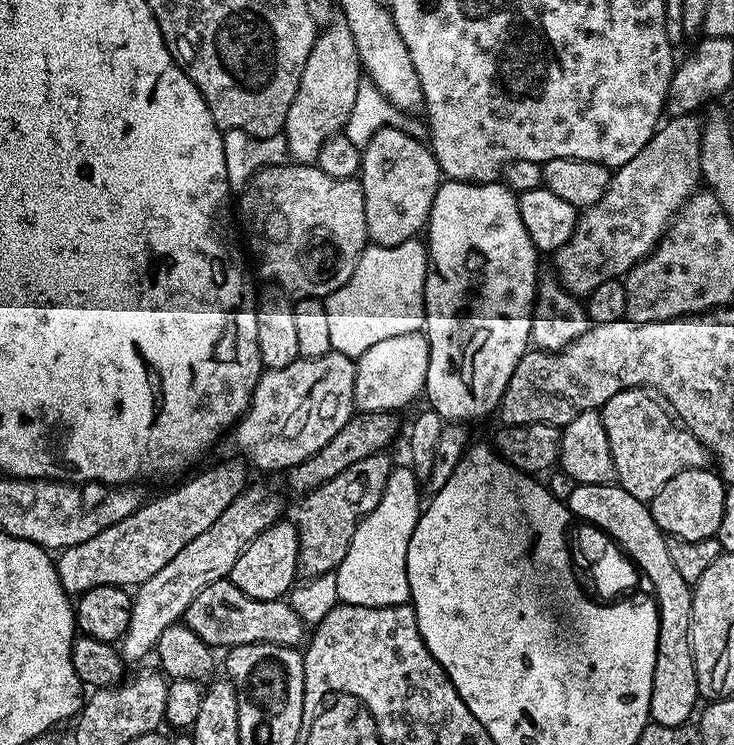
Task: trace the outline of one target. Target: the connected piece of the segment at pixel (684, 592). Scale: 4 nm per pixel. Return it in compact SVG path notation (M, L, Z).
M615 482L577 484L574 494L570 494L566 501L566 507L577 521L601 528L644 571L646 578L650 578L658 614L658 646L650 694L650 720L651 723L662 726L689 723L697 711L696 700L701 699L692 657L693 585L688 584L686 578L682 578L682 574L678 574L678 569L674 567L668 549L668 537L654 522L651 507L645 501L634 498L634 494L626 494L626 490Z

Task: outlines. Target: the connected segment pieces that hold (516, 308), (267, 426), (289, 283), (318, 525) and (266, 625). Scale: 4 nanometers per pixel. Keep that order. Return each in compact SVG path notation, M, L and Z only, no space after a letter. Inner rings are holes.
M445 179L441 183L438 194L434 194L434 206L430 210L430 218L426 225L426 247L428 250L428 277L424 283L424 326L423 331L428 338L428 370L424 383L423 395L428 396L431 411L438 413L445 422L469 422L480 420L497 411L500 399L510 382L510 374L514 374L514 366L518 366L520 359L530 348L532 334L532 306L536 302L536 286L538 271L536 259L538 253L530 234L526 234L526 226L522 226L520 217L520 202L517 193L513 192L503 182L481 182L468 184L465 180Z
M333 351L318 358L295 360L290 366L261 371L250 406L230 432L241 452L237 453L253 469L279 474L310 458L351 419L356 408L355 377L356 360Z
M285 162L282 164L275 164L269 168L263 168L258 170L252 175L248 180L248 185L246 185L243 190L239 193L240 196L240 216L244 219L244 232L248 235L248 248L247 251L250 253L252 251L252 256L256 259L256 268L265 276L265 281L271 282L273 285L279 286L284 289L285 292L289 294L295 294L297 297L303 298L306 296L315 296L317 298L327 298L334 290L338 290L342 287L345 282L350 278L350 274L354 274L354 266L358 266L358 258L364 253L365 248L369 247L370 241L368 238L368 231L366 230L366 202L364 201L364 195L362 194L362 186L360 185L359 179L353 178L347 180L346 178L330 178L330 174L322 174L322 170L316 167L315 164L298 164L295 162Z
M388 454L363 458L325 484L318 485L300 500L300 513L294 517L300 547L296 570L304 580L335 572L342 558L346 558L350 542L354 542L354 530L358 530L364 516L378 506L393 467L394 461Z
M228 578L214 582L210 586L206 586L206 590L199 592L194 598L194 602L190 602L190 606L184 611L182 623L190 630L194 630L194 634L198 634L198 638L202 638L202 642L206 642L213 650L219 650L219 648L227 650L247 644L277 644L299 649L306 640L306 626L302 622L302 618L298 618L298 614L292 609L291 603L287 599L250 598L246 594L242 594L242 590L238 590L238 586L234 586L231 579Z

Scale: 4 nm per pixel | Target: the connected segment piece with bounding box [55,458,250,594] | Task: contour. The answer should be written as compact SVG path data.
M243 459L224 460L214 468L197 474L193 480L177 486L173 492L160 496L157 500L141 503L140 508L130 518L114 522L102 534L94 534L90 542L63 549L55 557L56 573L62 586L70 594L79 594L94 586L118 584L121 586L139 586L145 584L186 542L194 542L198 534L206 534L218 518L249 487L250 468Z

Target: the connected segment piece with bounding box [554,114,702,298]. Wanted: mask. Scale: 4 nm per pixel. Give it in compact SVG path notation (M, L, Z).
M696 114L665 119L657 127L656 133L648 139L646 146L642 146L642 150L634 154L630 162L612 172L612 181L606 194L602 194L602 198L598 198L594 206L585 208L579 213L570 242L566 242L566 246L562 246L554 253L556 260L554 275L572 296L587 298L596 287L602 286L602 282L620 280L627 276L629 270L639 260L644 260L656 249L657 242L664 237L664 232L681 206L701 187L701 123L701 117Z

